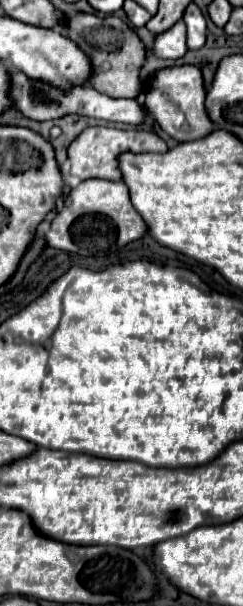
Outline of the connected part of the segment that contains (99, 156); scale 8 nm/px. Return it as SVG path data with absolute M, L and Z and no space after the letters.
M87 127L67 147L67 157L69 157L69 163L71 163L71 175L75 175L79 179L101 177L101 179L119 181L119 169L115 165L115 157L121 151L133 151L133 153L155 151L155 153L163 153L163 151L167 151L167 145L153 131L135 131L135 129L125 131L125 129L115 129L115 127Z

